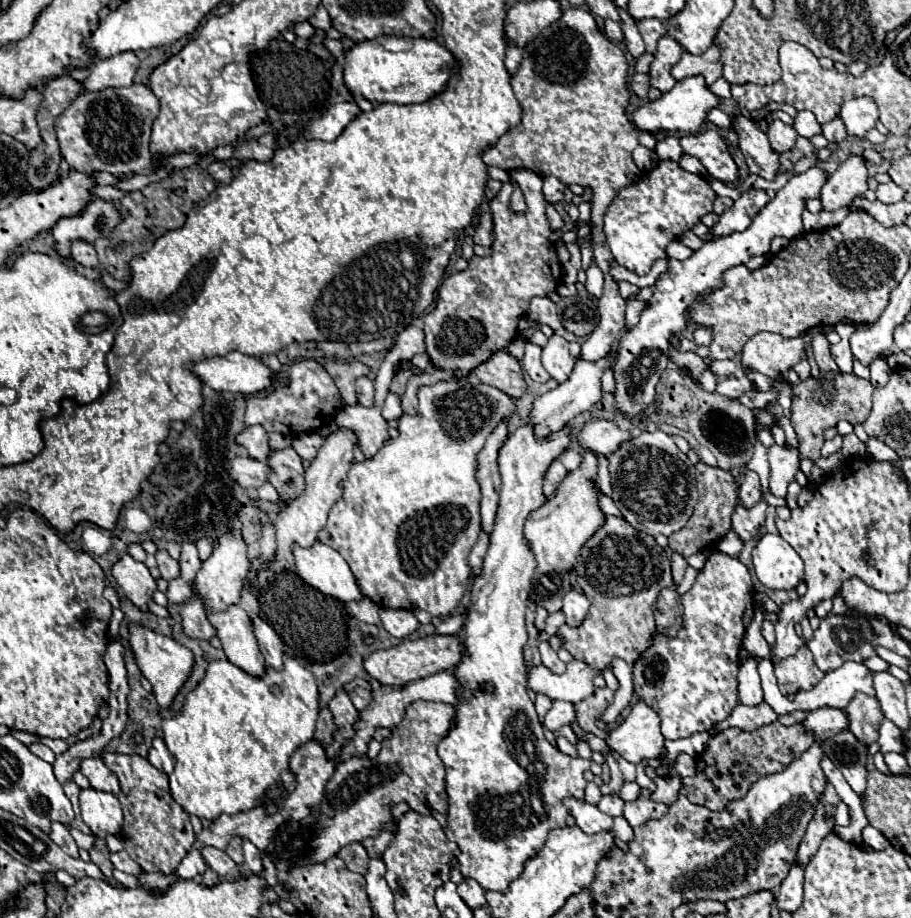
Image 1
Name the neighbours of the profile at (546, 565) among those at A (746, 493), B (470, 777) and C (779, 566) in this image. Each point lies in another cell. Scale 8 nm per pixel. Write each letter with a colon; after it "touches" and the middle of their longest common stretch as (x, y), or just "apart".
A: apart
B: touches (528, 546)
C: apart

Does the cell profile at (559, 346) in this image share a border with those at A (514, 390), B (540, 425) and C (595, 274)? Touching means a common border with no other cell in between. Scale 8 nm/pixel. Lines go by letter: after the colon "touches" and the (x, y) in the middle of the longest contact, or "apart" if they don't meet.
A: apart
B: touches (571, 372)
C: apart

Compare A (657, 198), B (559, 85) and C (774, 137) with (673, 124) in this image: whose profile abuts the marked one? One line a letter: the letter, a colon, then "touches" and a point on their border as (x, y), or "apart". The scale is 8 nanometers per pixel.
A: apart
B: touches (633, 125)
C: apart

